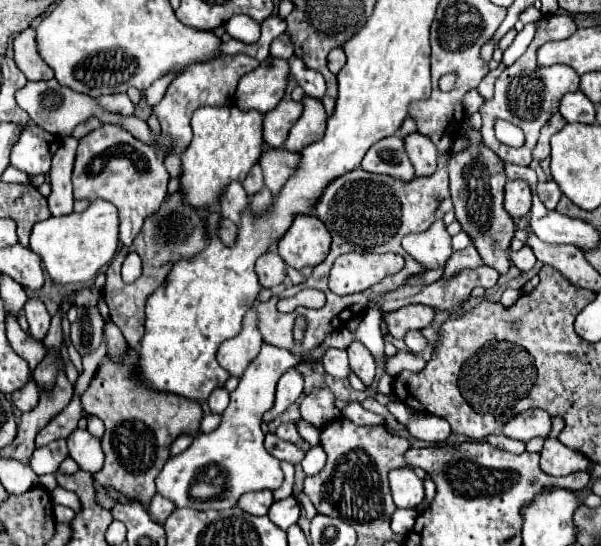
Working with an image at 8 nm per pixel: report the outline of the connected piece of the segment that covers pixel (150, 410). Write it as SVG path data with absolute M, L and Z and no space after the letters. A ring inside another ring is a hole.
M130 349L130 355L122 365L104 359L82 395L82 407L86 415L96 415L106 425L106 433L102 437L102 451L106 459L104 467L94 473L94 481L102 487L112 487L130 499L138 499L140 503L150 503L156 493L154 479L170 457L172 441L180 435L198 435L204 411L196 401L180 399L178 395L154 393L146 387L134 385L134 363L134 349Z

